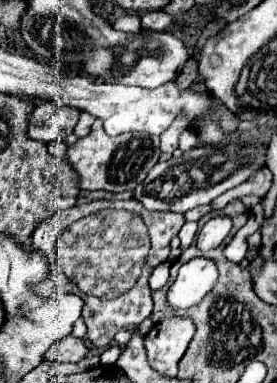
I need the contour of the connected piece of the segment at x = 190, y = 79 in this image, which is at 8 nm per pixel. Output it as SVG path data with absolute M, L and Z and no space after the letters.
M187 61L184 65L181 75L176 79L180 90L185 90L191 86L198 76L198 63L196 61Z

